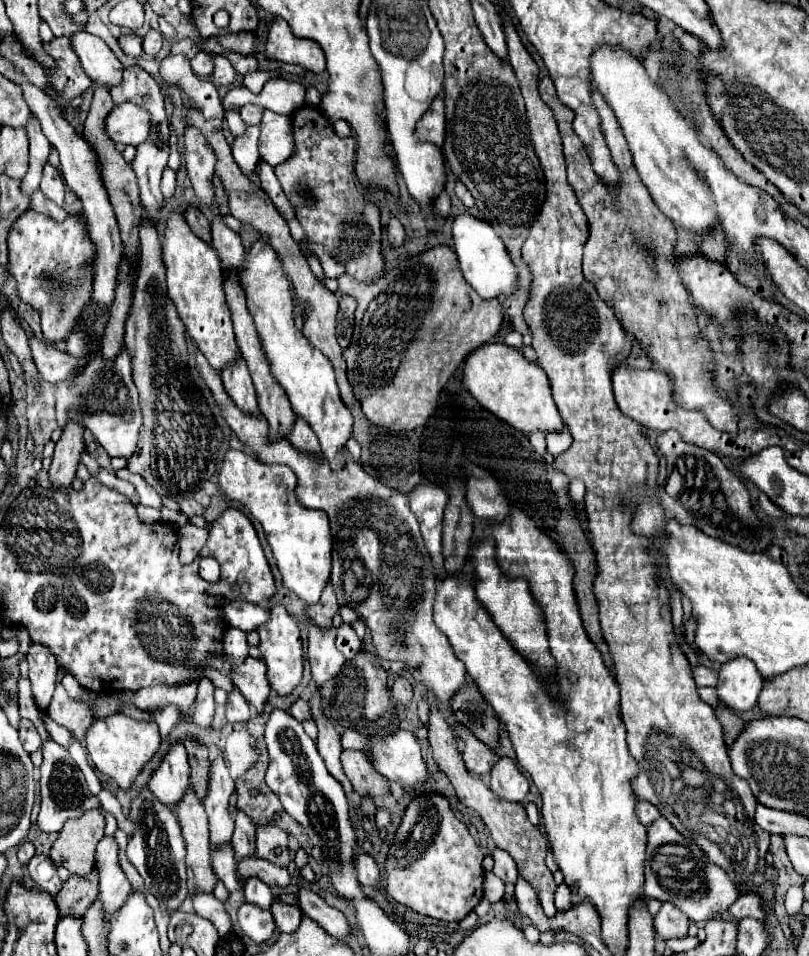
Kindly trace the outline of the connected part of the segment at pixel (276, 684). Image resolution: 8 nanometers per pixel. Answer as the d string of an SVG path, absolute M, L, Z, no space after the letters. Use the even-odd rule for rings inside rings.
M277 604L271 608L271 620L265 622L263 626L259 626L259 650L263 654L263 660L267 664L267 674L269 674L269 682L271 688L279 694L279 696L289 696L301 682L303 678L303 652L301 652L301 634L299 628L295 624L295 620L287 614L285 606Z

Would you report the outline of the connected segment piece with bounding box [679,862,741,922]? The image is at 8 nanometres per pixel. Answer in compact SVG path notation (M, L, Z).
M703 862L705 866L705 886L709 890L699 890L697 894L687 894L679 902L679 910L685 912L693 922L705 922L727 912L727 908L741 896L741 888L725 874L723 868Z

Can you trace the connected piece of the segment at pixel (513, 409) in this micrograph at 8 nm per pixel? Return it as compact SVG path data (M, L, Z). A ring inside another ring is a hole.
M483 344L463 364L463 382L471 396L493 416L507 422L521 434L561 432L565 422L551 398L551 386L545 370L529 362L519 350L507 344Z

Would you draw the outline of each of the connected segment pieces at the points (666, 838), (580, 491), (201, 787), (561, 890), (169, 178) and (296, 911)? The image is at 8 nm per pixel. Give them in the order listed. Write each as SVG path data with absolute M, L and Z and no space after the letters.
M659 818L657 822L653 822L653 826L647 828L649 834L649 848L647 854L653 854L659 846L663 844L675 844L675 842L689 842L689 838L681 836L677 830L673 830L673 826L669 826L669 822L665 822L665 818Z
M572 480L569 483L569 495L571 500L573 501L574 504L577 504L579 502L583 502L585 492L586 492L586 487L585 484L580 481L580 480Z
M187 740L185 748L189 754L189 764L191 764L191 786L197 798L203 800L207 796L207 786L209 786L209 768L211 768L209 750L193 740Z
M561 884L555 892L555 906L557 910L569 910L571 908L571 894L573 894L573 888L569 888L567 884Z
M165 168L165 174L161 178L161 192L169 200L175 194L175 172L171 168Z
M273 902L271 906L271 914L275 918L275 924L279 928L279 932L295 932L301 924L301 918L303 918L303 912L297 904L281 904L281 902Z

